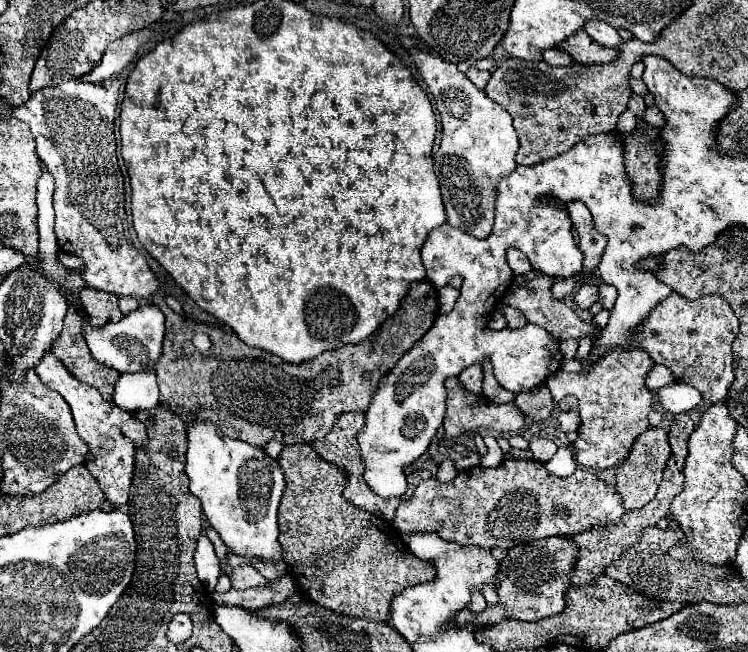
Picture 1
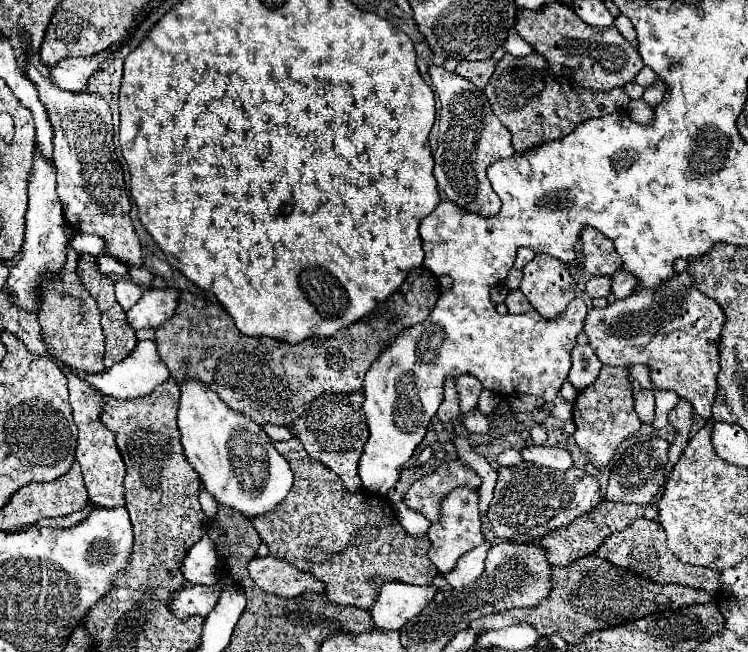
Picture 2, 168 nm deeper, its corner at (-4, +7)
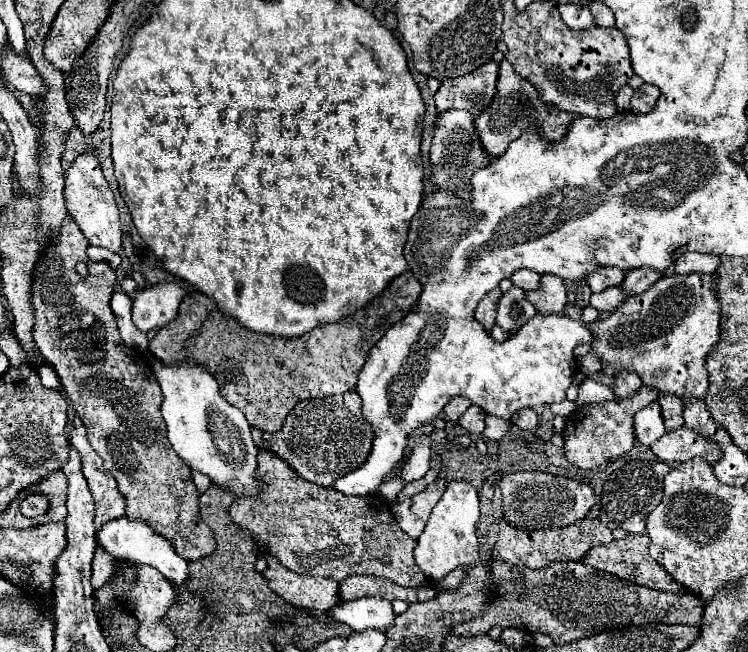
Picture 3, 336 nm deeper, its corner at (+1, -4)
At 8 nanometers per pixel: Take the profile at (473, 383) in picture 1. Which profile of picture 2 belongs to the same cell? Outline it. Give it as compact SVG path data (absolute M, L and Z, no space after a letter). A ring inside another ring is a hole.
M463 375L457 379L457 393L459 393L459 405L463 413L477 409L479 393L483 391L483 383L473 375Z

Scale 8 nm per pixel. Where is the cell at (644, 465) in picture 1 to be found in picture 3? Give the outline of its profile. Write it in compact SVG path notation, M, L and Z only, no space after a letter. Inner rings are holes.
M660 460L658 462L630 462L618 468L616 472L612 472L602 490L600 522L610 530L622 528L630 534L644 534L648 514L662 500L662 482L668 472L670 472L670 466Z

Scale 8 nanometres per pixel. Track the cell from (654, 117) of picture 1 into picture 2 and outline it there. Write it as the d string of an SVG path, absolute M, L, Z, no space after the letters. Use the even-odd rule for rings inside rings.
M655 83L655 85L647 87L645 93L643 93L645 103L651 105L651 107L657 107L661 103L661 99L663 99L663 91L665 91L665 85L663 83Z

